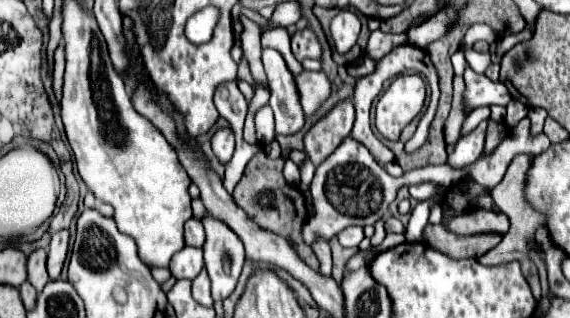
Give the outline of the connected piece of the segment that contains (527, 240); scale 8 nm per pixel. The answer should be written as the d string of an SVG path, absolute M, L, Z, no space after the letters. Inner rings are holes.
M515 155L513 161L511 161L511 165L509 165L509 169L507 169L507 173L505 173L505 177L503 177L501 183L491 191L491 197L493 197L495 205L509 217L511 227L509 227L509 231L505 233L503 241L501 241L497 247L493 247L493 249L487 251L483 257L479 257L479 263L481 263L481 265L487 265L487 267L493 267L493 265L511 263L511 261L515 261L515 257L517 257L517 261L521 263L523 275L525 275L525 279L529 281L535 299L539 301L539 299L541 299L539 273L537 273L537 267L535 267L535 263L531 261L529 253L531 253L531 245L535 243L535 229L537 229L539 225L547 225L547 217L545 217L543 213L535 211L535 209L531 207L531 203L527 201L527 197L525 197L525 185L527 185L527 171L529 171L529 167L531 167L531 157L529 157L529 155Z

